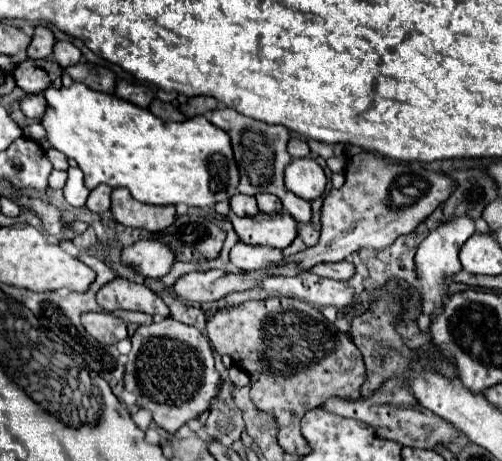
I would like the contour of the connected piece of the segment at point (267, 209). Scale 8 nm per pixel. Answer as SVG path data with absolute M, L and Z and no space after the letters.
M262 193L262 195L256 195L256 201L258 201L258 209L262 211L262 213L278 213L278 211L282 211L282 203L278 201L278 197L274 197L274 195L266 195L266 193Z

